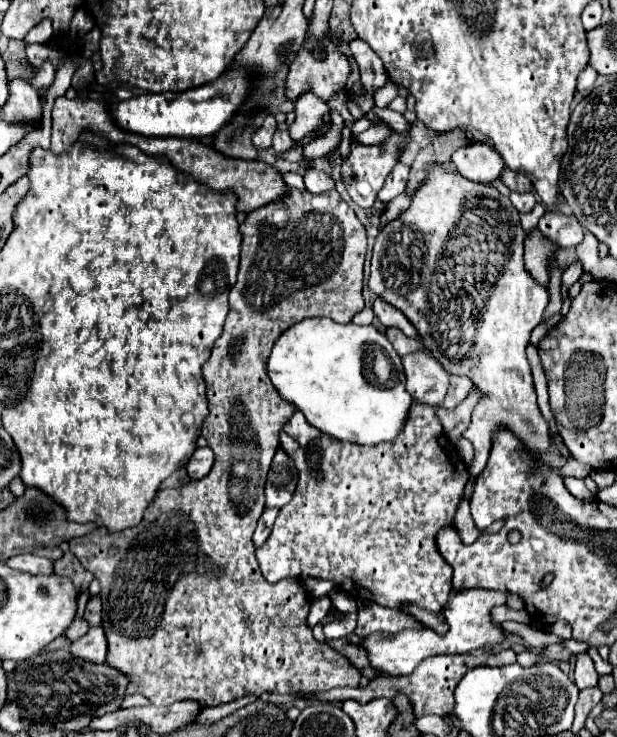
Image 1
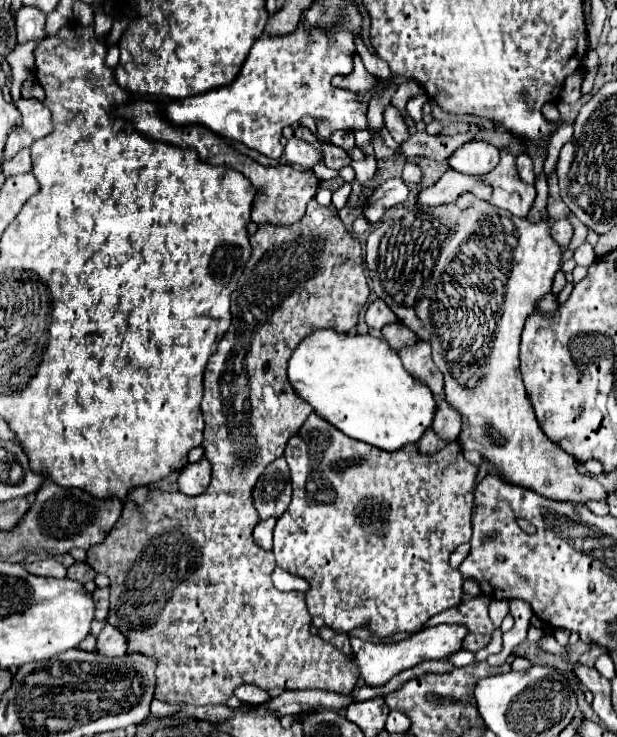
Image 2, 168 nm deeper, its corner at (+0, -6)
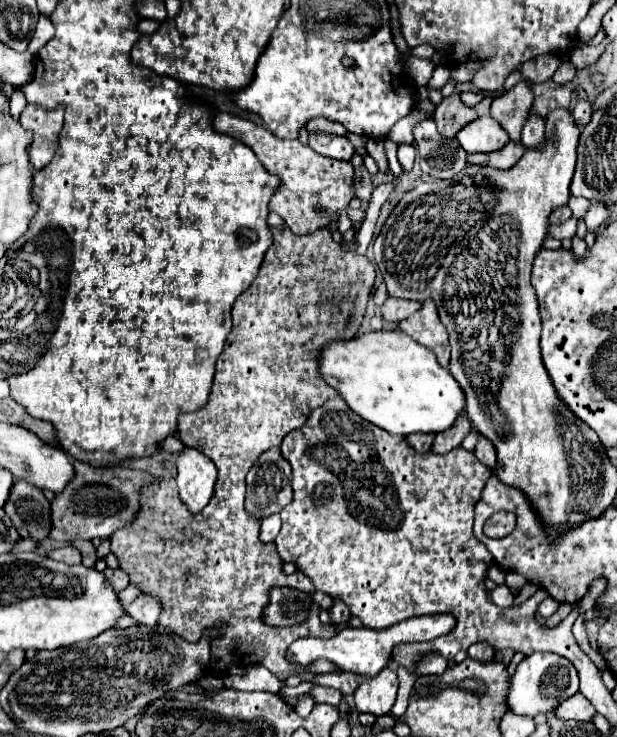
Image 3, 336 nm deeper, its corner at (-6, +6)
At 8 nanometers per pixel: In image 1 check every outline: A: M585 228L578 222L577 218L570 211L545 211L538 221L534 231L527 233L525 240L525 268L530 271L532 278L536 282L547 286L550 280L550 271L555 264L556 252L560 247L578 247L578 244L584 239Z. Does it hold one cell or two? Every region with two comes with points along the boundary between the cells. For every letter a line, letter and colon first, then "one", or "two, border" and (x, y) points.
A: two, border (537, 228), (543, 236), (559, 247)

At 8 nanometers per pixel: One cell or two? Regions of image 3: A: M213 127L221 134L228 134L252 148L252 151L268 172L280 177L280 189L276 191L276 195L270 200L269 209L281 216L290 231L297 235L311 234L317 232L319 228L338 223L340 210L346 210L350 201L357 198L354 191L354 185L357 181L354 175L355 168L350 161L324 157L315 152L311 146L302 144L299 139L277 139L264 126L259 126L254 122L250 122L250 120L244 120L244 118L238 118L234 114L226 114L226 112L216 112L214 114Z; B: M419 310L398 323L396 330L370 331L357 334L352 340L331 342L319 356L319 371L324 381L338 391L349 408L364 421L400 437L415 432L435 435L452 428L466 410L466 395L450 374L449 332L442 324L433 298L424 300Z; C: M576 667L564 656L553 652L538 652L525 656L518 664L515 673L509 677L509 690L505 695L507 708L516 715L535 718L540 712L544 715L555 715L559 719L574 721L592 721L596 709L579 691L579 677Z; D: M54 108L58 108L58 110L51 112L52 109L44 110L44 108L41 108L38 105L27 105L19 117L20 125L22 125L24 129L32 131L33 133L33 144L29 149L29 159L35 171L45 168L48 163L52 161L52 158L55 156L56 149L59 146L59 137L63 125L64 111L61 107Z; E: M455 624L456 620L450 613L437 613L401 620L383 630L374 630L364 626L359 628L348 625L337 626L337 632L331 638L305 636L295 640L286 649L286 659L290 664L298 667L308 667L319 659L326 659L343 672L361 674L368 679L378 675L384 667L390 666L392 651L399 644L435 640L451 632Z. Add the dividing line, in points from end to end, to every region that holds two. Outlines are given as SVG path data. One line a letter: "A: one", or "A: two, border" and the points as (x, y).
A: one
B: two, border (397, 329), (403, 330), (417, 342), (431, 349), (435, 353), (437, 361), (446, 369)
C: two, border (579, 691), (564, 699), (554, 709), (554, 713)
D: one
E: one

